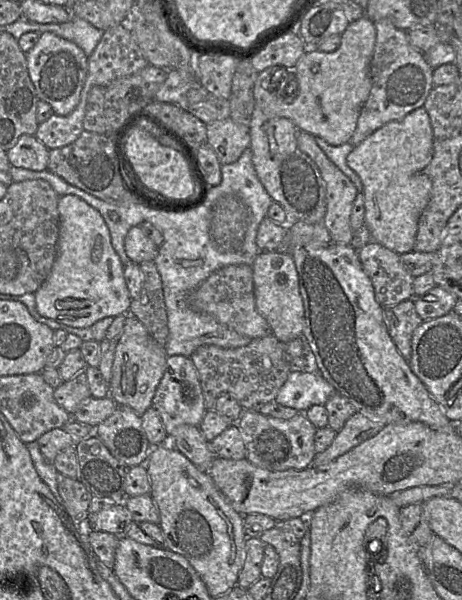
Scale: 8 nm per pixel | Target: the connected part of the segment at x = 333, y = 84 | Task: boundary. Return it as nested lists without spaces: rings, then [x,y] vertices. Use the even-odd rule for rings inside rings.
[[[367,16],[351,22],[341,34],[340,46],[333,52],[315,50],[306,52],[295,67],[298,80],[298,95],[292,103],[280,102],[275,95],[262,87],[262,112],[268,119],[285,117],[291,120],[298,130],[312,136],[321,137],[331,145],[339,146],[351,141],[356,130],[362,106],[368,99],[372,88],[370,64],[376,42],[374,22]]]

